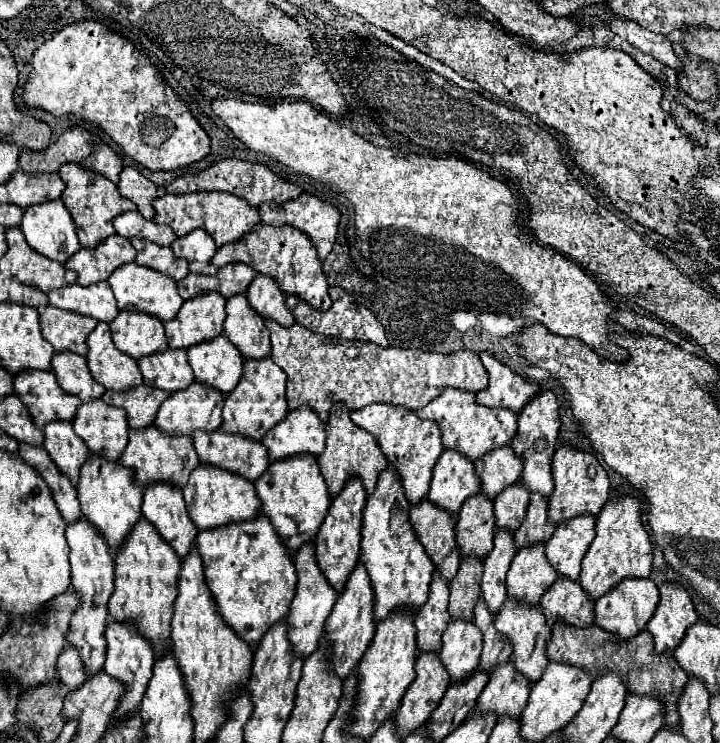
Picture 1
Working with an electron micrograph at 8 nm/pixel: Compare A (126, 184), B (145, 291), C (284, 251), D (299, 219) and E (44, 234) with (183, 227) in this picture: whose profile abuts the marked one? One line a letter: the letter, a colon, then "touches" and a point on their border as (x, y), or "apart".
A: touches (153, 206)
B: apart
C: touches (240, 238)
D: touches (259, 214)
E: apart

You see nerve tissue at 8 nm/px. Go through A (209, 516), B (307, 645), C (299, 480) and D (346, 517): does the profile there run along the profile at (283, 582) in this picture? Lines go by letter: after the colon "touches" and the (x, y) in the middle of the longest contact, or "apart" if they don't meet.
A: touches (230, 522)
B: touches (295, 585)
C: touches (276, 531)
D: apart

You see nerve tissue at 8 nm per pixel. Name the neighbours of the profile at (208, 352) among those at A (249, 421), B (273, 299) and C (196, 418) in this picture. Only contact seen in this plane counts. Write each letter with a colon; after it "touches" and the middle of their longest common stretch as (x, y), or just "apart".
A: touches (239, 377)
B: apart
C: touches (210, 386)

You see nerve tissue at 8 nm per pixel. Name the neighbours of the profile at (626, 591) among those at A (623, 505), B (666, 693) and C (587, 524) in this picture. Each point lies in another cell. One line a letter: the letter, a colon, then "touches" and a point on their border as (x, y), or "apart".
A: touches (619, 581)
B: touches (614, 632)
C: apart

